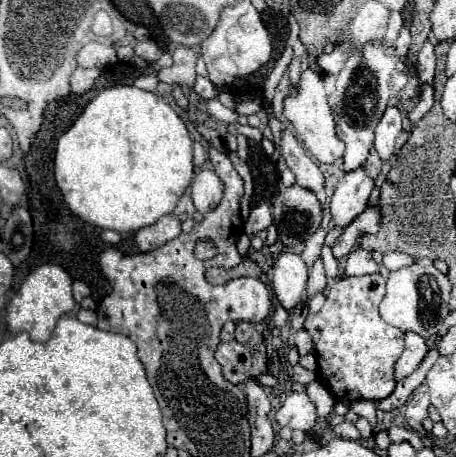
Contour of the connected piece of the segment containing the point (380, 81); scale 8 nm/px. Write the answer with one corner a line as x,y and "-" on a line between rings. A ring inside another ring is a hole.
366,45
358,53
354,53
344,69
338,75
336,91
328,97
334,121
336,121
336,133
344,141
344,171
354,171
368,159
368,153
372,149
374,141
374,129
380,123
384,109
390,103
390,77
398,69
398,61
390,57
382,45

